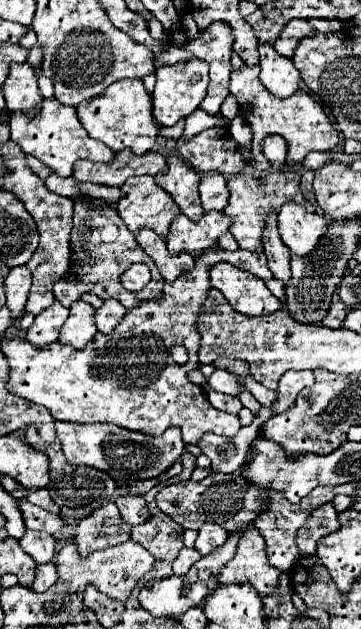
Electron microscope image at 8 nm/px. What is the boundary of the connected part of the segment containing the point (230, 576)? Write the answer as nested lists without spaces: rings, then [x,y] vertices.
[[[255,525],[243,531],[235,557],[219,571],[219,583],[251,583],[261,597],[277,589],[279,571],[269,565],[263,535]]]

